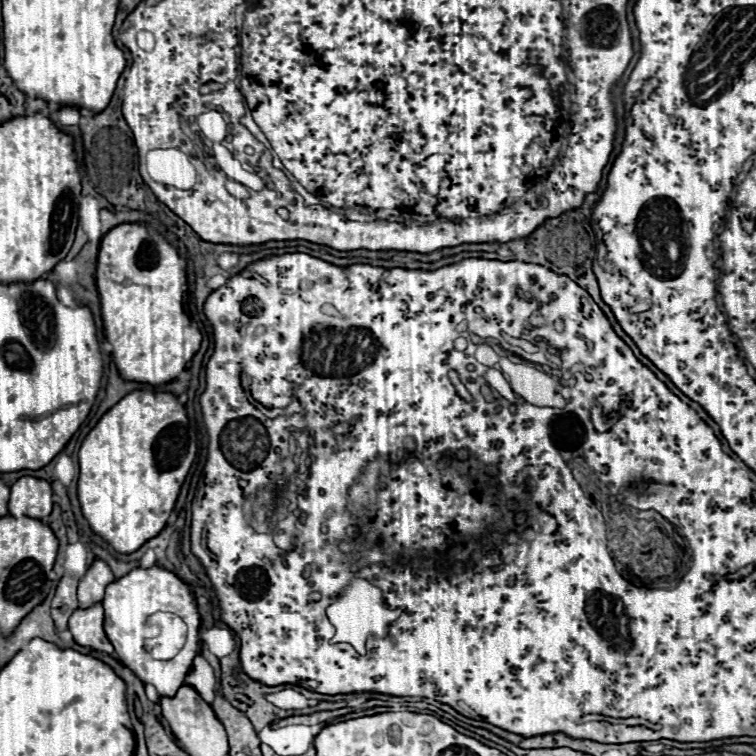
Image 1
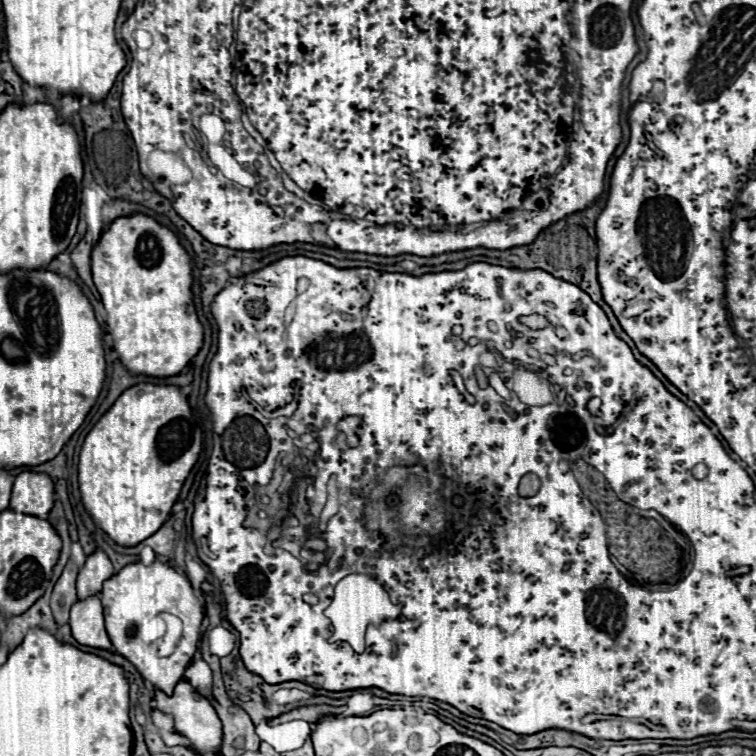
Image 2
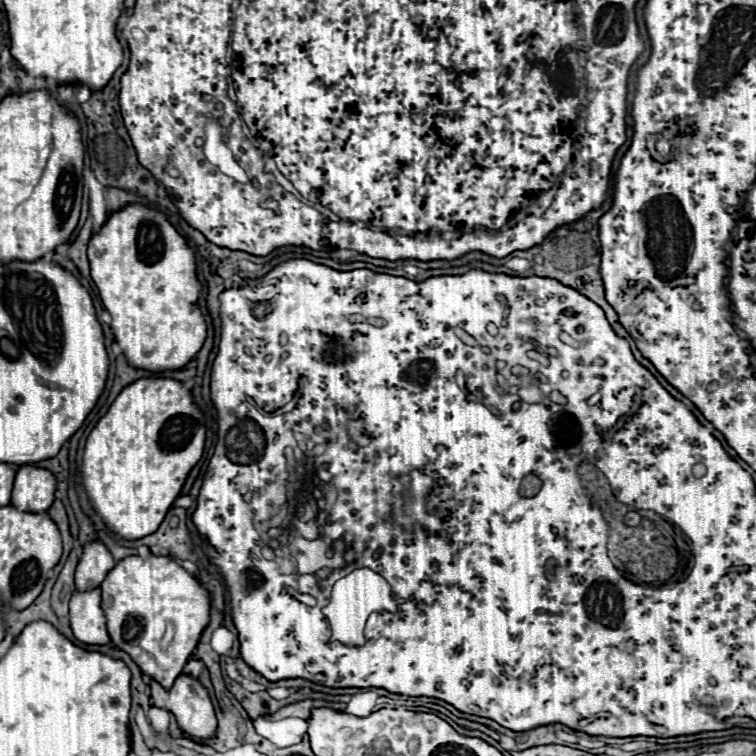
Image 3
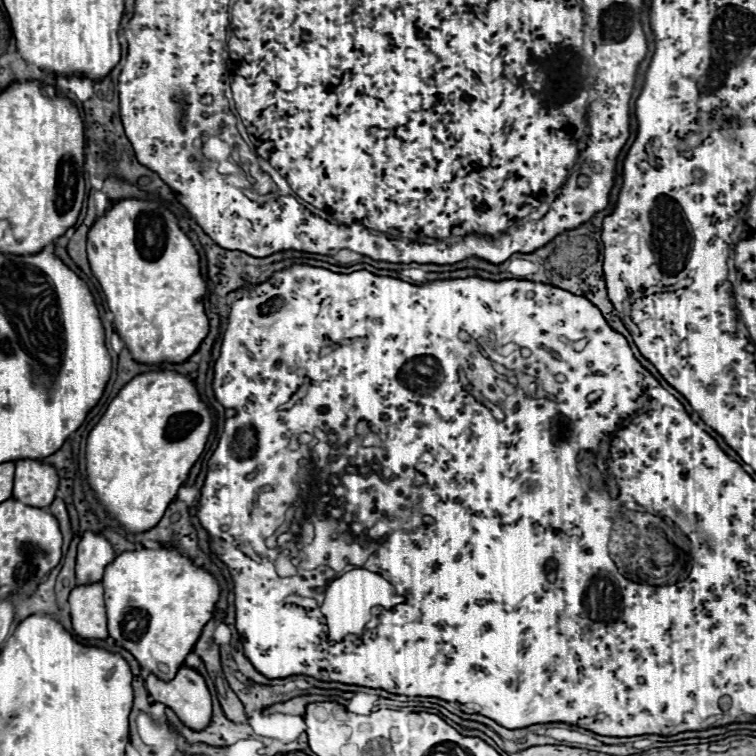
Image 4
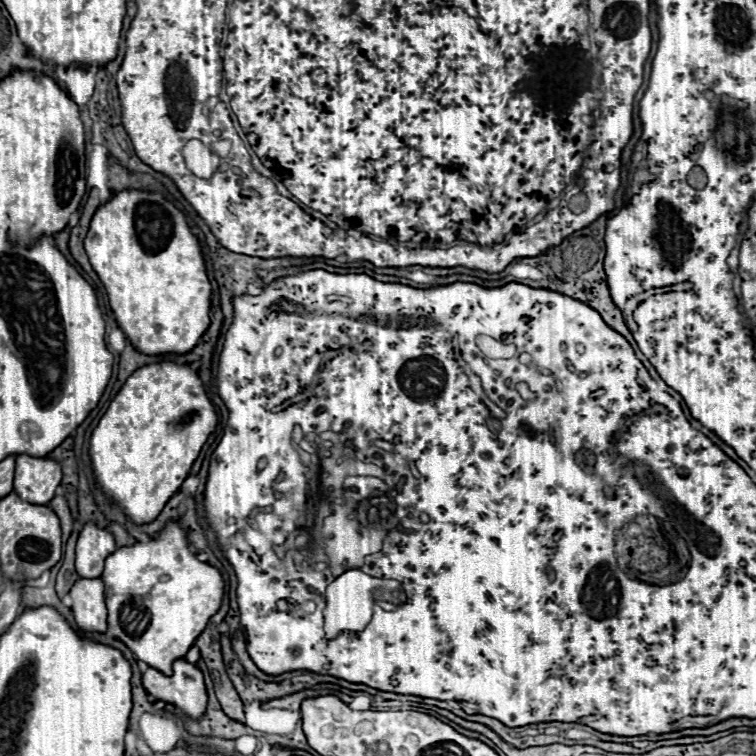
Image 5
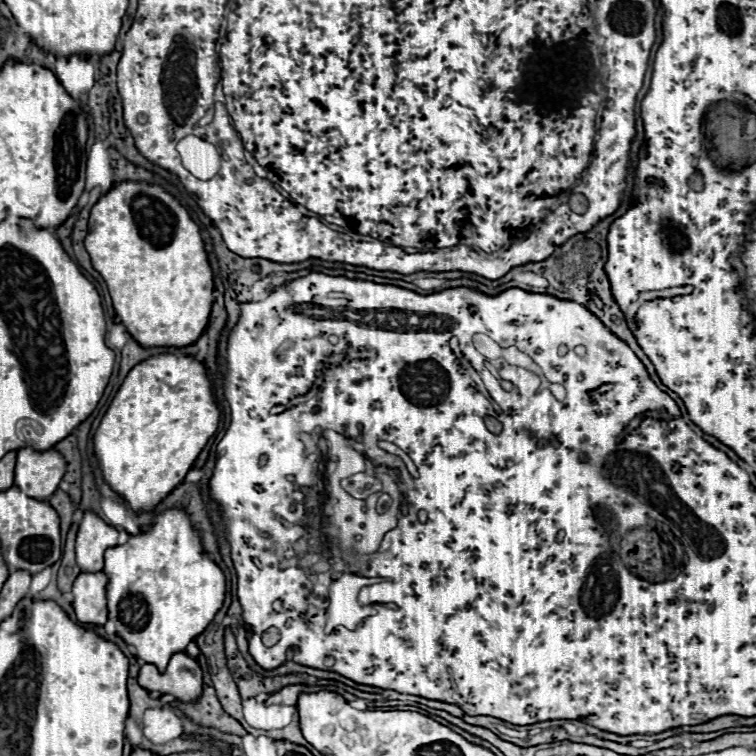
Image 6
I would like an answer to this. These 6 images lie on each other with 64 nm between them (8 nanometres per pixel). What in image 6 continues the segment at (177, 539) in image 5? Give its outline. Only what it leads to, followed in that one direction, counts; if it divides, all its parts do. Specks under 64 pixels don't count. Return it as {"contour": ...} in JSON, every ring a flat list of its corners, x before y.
{"contour":[[166,510,158,514,154,528,142,532,140,536,130,536,130,540,122,546,106,550,104,572,108,576,108,618,116,624,116,634,136,648,138,658,158,666,158,670,166,670,172,654,178,654,178,650,184,652,186,646,202,634,222,608,226,594,226,578,222,570,204,556,200,536,192,528,184,510]]}

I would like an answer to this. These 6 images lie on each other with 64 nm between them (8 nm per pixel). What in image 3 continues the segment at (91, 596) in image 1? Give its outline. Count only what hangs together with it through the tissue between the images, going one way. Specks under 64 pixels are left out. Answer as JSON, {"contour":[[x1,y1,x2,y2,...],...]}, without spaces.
{"contour":[[100,542,86,544,80,564,76,568,76,590,88,592,98,588,112,568,114,568,114,558,104,544]]}

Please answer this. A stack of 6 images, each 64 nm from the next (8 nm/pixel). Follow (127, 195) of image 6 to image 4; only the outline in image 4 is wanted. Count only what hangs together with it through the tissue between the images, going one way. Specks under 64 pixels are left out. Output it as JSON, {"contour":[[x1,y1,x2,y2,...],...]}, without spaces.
{"contour":[[120,200,88,232,88,260,92,274,100,282,108,310,114,314,114,328,140,364,180,364,186,362,208,334,204,314,206,282,200,276,200,258,190,238,180,230,176,216,158,200]]}

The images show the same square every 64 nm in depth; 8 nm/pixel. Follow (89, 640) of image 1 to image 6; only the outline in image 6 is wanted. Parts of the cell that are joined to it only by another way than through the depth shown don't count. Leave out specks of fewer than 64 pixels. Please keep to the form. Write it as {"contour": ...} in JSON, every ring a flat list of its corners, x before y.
{"contour":[[84,572,74,580,72,606,74,606,78,622,94,624,94,626,106,624,106,616,108,616,106,584,108,584,108,578,104,572,96,572,96,574]]}

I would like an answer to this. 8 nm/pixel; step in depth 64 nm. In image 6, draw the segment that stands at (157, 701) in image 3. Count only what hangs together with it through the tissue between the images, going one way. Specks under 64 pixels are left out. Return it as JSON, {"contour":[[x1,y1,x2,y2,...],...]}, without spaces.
{"contour":[[178,652,170,658,166,672,158,672,154,664,144,664,138,674,142,688,160,694,172,694,176,700,194,704,202,696,202,670,196,660]]}

